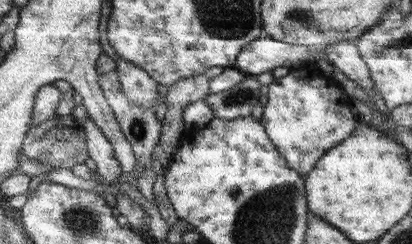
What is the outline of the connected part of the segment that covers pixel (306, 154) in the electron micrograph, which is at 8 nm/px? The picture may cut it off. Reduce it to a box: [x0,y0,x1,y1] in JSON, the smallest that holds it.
[258,69,362,176]

